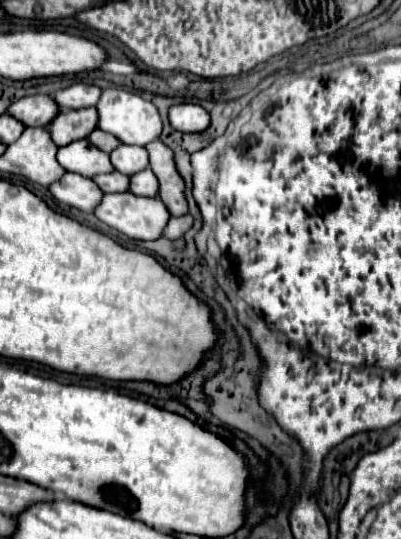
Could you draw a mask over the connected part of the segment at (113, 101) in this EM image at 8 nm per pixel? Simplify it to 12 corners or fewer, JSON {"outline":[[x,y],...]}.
{"outline":[[102,89],[98,127],[126,145],[162,133],[158,109],[136,93]]}

